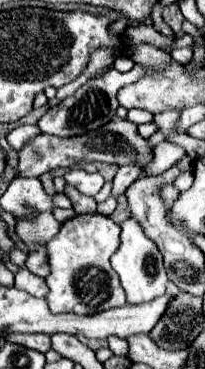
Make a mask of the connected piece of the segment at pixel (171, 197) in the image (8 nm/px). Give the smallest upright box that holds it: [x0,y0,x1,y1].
[159,183,181,209]

